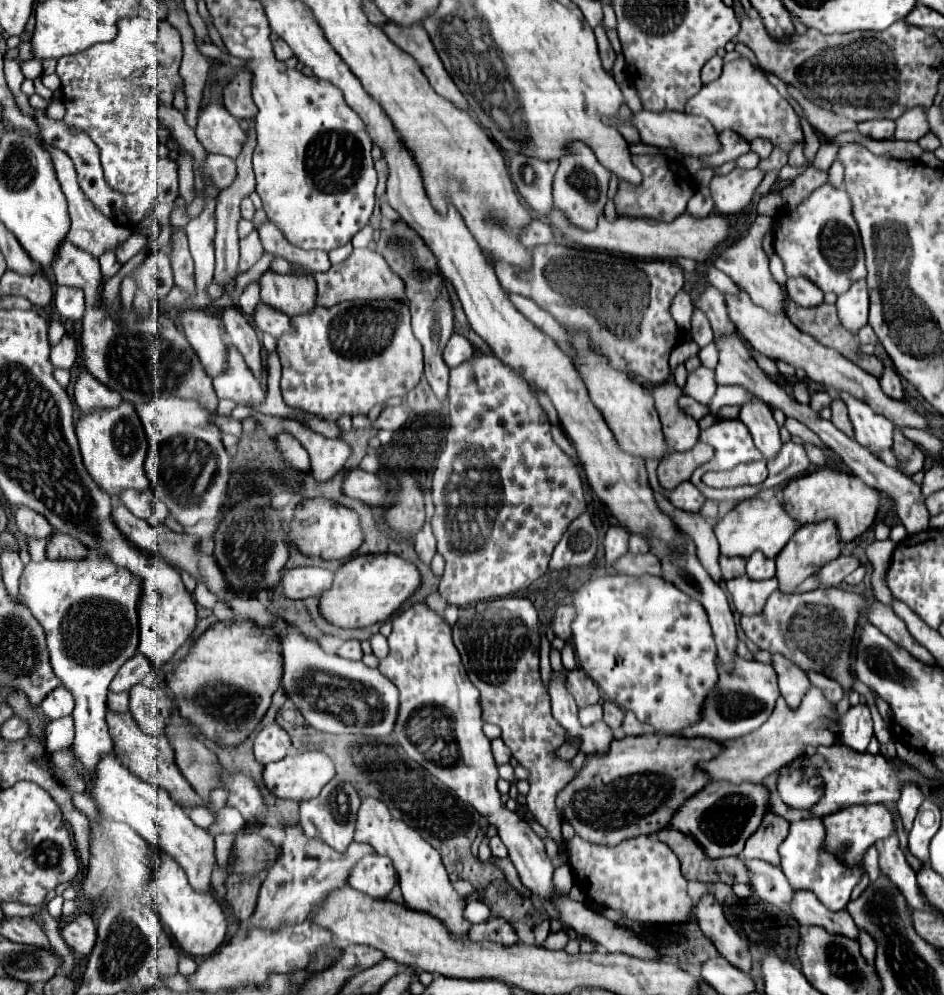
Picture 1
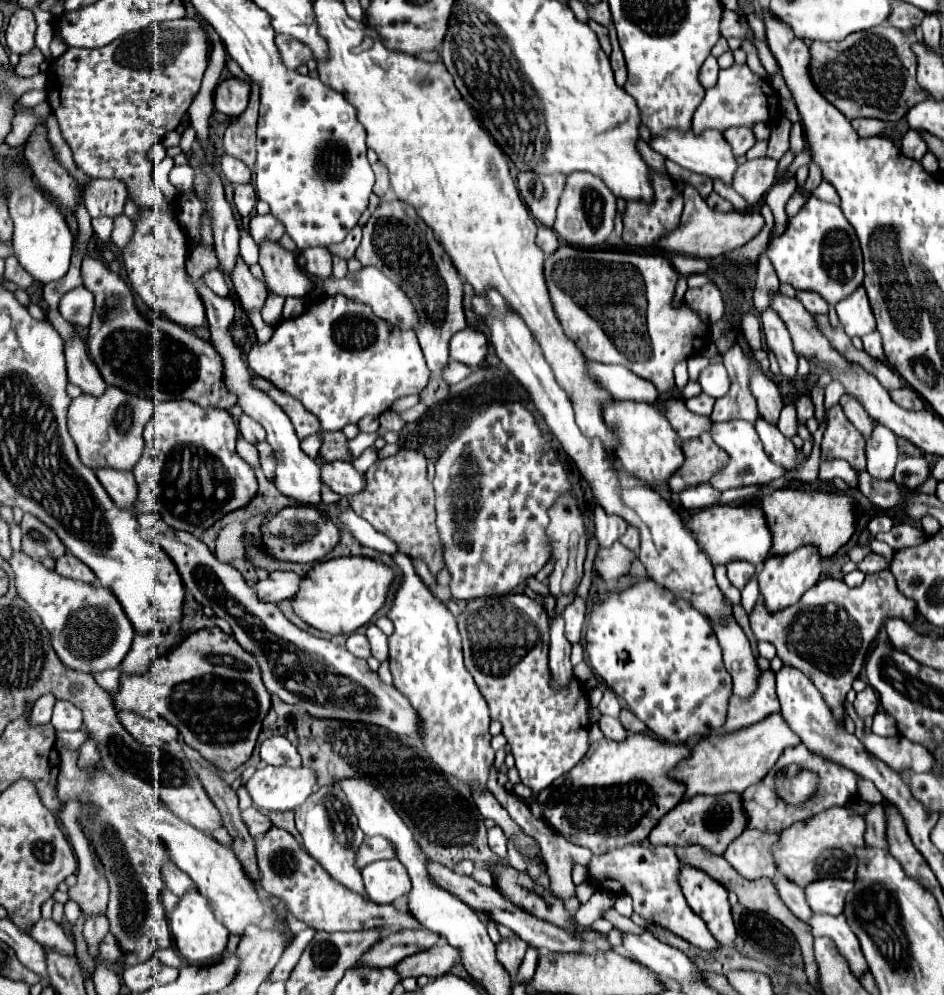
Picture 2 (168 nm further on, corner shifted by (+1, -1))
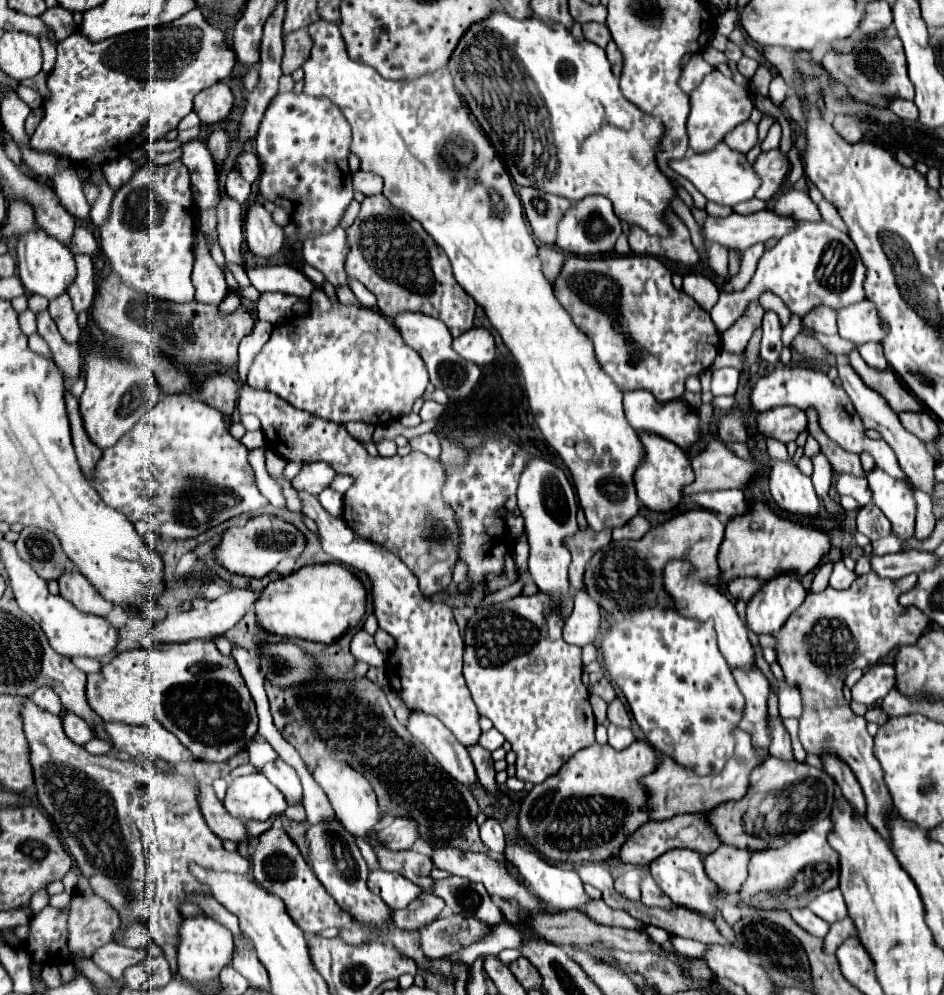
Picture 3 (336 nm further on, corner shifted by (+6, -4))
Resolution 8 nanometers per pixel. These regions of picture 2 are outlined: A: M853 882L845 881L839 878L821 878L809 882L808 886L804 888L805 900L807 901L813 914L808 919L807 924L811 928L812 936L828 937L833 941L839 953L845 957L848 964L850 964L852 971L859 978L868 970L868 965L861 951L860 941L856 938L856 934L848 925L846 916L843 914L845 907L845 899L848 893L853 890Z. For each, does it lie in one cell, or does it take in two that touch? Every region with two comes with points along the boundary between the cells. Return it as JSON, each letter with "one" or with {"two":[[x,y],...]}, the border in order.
{"A":{"two":[[813,912],[818,911],[834,915],[842,914]]}}

